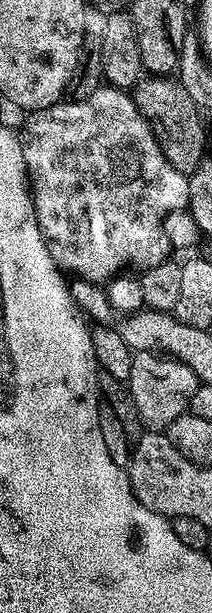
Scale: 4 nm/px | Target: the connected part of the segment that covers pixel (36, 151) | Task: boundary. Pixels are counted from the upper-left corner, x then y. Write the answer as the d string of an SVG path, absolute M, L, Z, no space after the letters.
M104 84L93 92L93 96L89 96L85 100L77 100L76 102L60 100L54 106L28 113L26 118L27 127L21 130L21 141L23 159L27 165L29 185L35 204L35 215L43 238L47 241L49 252L59 269L68 275L75 274L71 276L84 282L107 284L112 279L120 277L124 272L130 271L127 270L130 266L135 269L132 271L142 272L168 261L170 254L167 253L172 253L173 247L169 236L165 234L163 222L166 221L169 212L182 210L186 207L189 196L189 178L188 175L177 172L177 168L173 168L173 164L169 164L169 160L165 160L151 126L143 119L141 112L135 106L134 97L126 89Z

